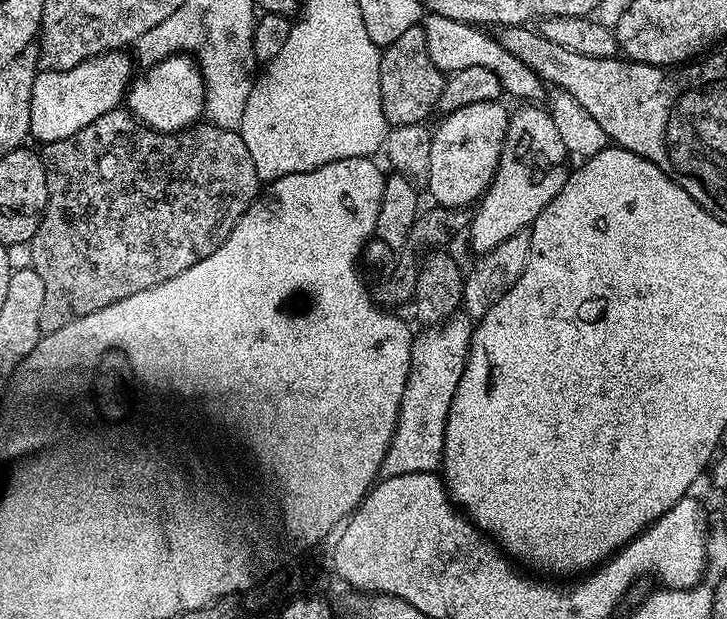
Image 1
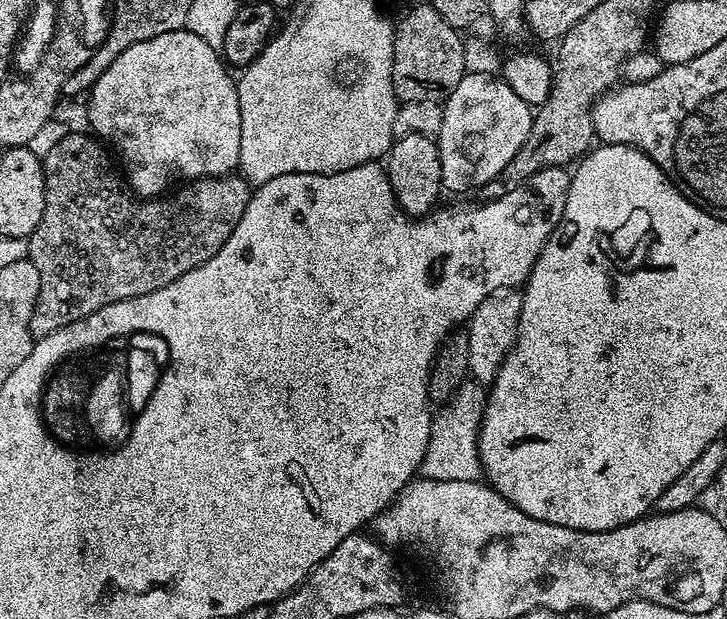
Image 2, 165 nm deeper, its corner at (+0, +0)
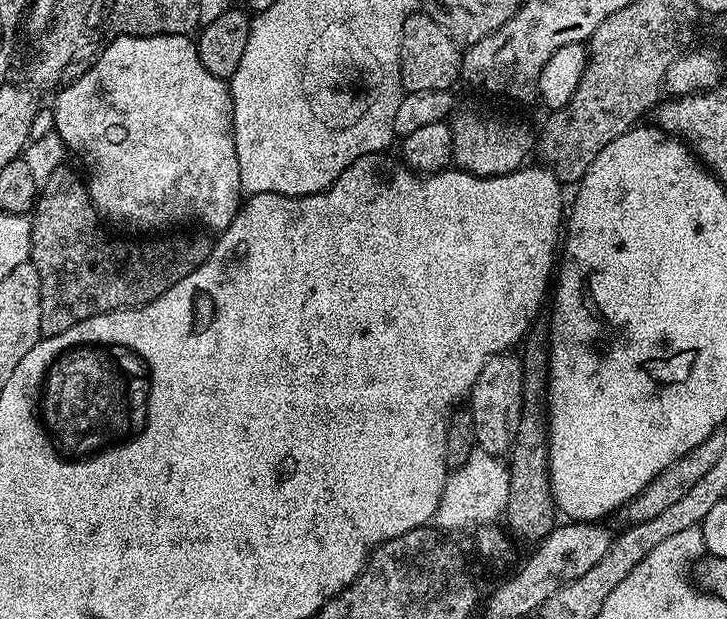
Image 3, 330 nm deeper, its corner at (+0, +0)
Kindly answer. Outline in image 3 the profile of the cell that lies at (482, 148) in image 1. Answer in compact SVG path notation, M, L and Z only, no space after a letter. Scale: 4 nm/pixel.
M474 112L457 113L452 125L452 157L459 171L472 173L475 176L504 176L521 167L534 146L534 136L529 130L514 122L496 120Z

